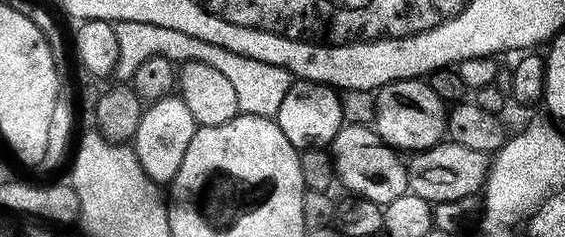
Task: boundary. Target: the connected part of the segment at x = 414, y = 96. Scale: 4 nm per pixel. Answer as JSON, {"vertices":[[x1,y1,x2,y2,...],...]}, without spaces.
{"vertices":[[403,78,375,91,374,129,378,137,397,152,417,152,441,141,446,134,446,104,420,78]]}

